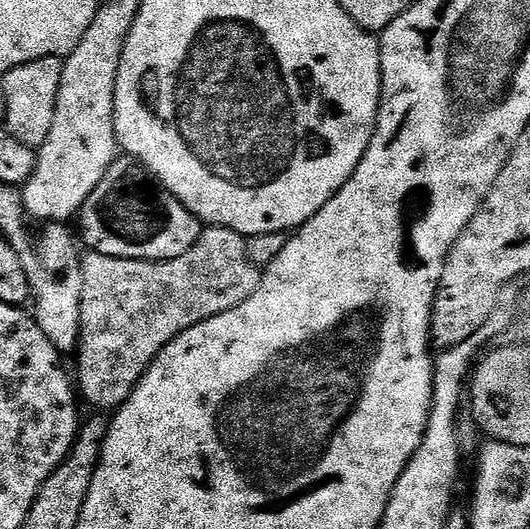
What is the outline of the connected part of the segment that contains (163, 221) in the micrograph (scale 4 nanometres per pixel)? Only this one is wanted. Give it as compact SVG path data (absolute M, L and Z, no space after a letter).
M117 158L77 217L78 235L92 252L126 260L172 260L197 242L204 225L138 160Z

